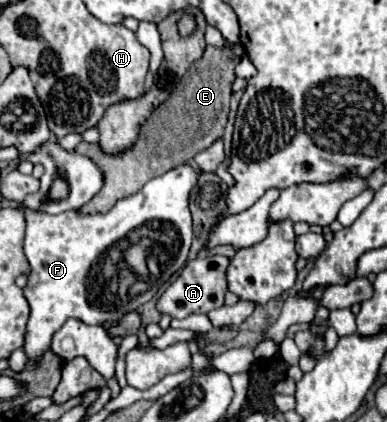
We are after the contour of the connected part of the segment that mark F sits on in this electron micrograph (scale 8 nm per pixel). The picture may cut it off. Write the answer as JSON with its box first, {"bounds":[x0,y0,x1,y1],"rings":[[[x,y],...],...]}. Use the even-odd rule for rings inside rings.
{"bounds":[18,164,198,362],"rings":[[[190,164],[178,166],[164,176],[152,178],[140,192],[118,200],[106,214],[78,214],[78,210],[48,214],[44,210],[32,210],[18,206],[26,218],[26,240],[24,254],[30,262],[30,276],[24,288],[24,296],[30,304],[30,320],[24,334],[24,354],[30,362],[40,362],[46,354],[54,332],[68,320],[78,318],[86,324],[102,324],[106,320],[118,320],[128,312],[138,310],[146,304],[158,288],[178,272],[192,244],[192,218],[188,210],[188,194],[196,184],[198,170]],[[132,230],[144,230],[144,238],[152,240],[154,262],[158,264],[156,276],[136,278],[128,288],[124,310],[118,294],[118,280],[108,280],[104,274],[104,256]]]}

